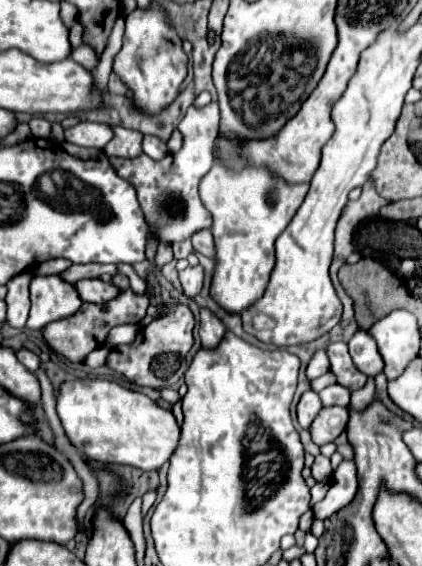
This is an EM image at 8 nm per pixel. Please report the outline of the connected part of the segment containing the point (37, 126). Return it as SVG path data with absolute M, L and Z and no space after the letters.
M35 116L31 122L29 122L29 128L31 128L31 134L35 138L49 138L51 134L51 122L41 118L41 116Z

